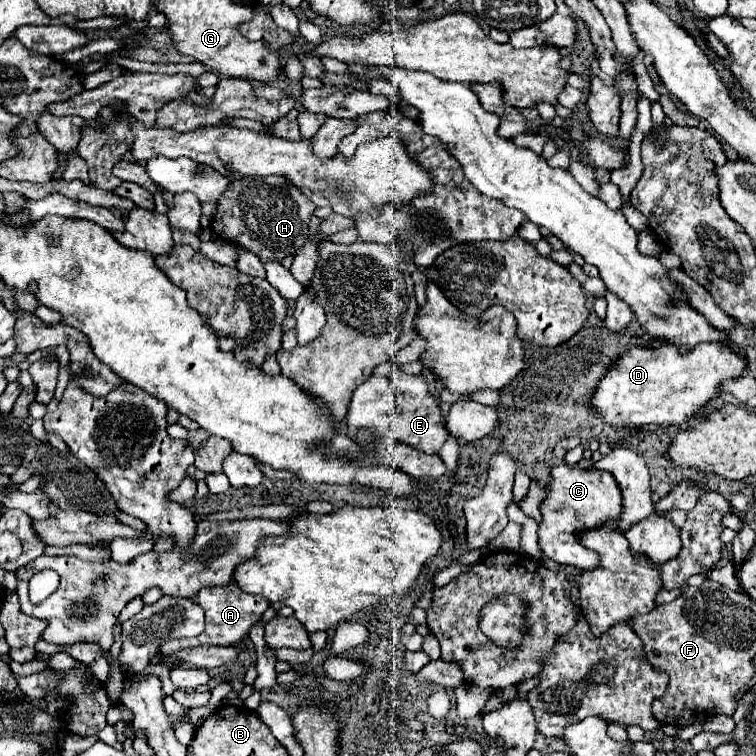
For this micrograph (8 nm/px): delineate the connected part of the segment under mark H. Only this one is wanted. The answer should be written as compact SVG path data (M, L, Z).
M284 176L238 178L226 188L224 196L220 196L210 230L216 240L232 242L256 254L262 262L282 262L286 256L294 256L296 250L306 244L310 234L308 224L314 210L316 206L302 194L302 190Z

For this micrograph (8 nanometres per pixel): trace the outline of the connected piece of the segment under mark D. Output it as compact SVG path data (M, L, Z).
M662 344L656 350L648 350L648 348L630 348L626 350L620 360L614 360L608 370L604 380L598 382L594 396L590 398L590 408L610 426L620 428L620 426L682 426L686 424L694 412L698 412L702 406L708 404L710 398L714 398L720 390L720 382L728 380L728 378L738 378L744 370L748 368L748 362L740 356L736 356L734 352L728 352L728 348L720 346L720 344L698 344L696 348L692 348L692 352L688 356L678 356L676 348Z

